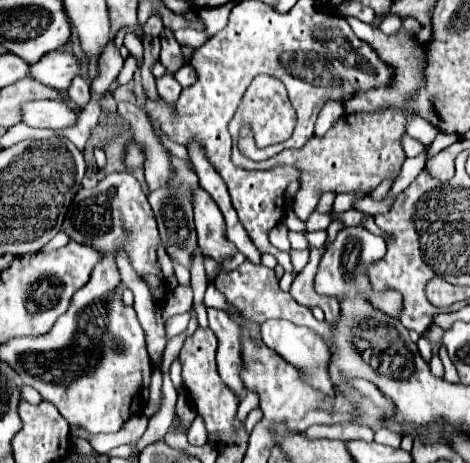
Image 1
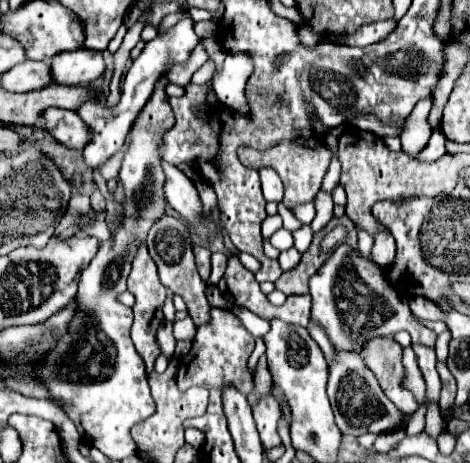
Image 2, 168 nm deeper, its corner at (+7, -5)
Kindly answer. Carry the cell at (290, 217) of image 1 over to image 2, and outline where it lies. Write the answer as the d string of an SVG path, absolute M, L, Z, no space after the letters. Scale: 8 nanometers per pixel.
M270 215L270 217L266 217L264 223L262 223L262 235L264 235L264 239L270 239L272 233L278 231L280 227L282 227L282 217L280 217L280 215Z

